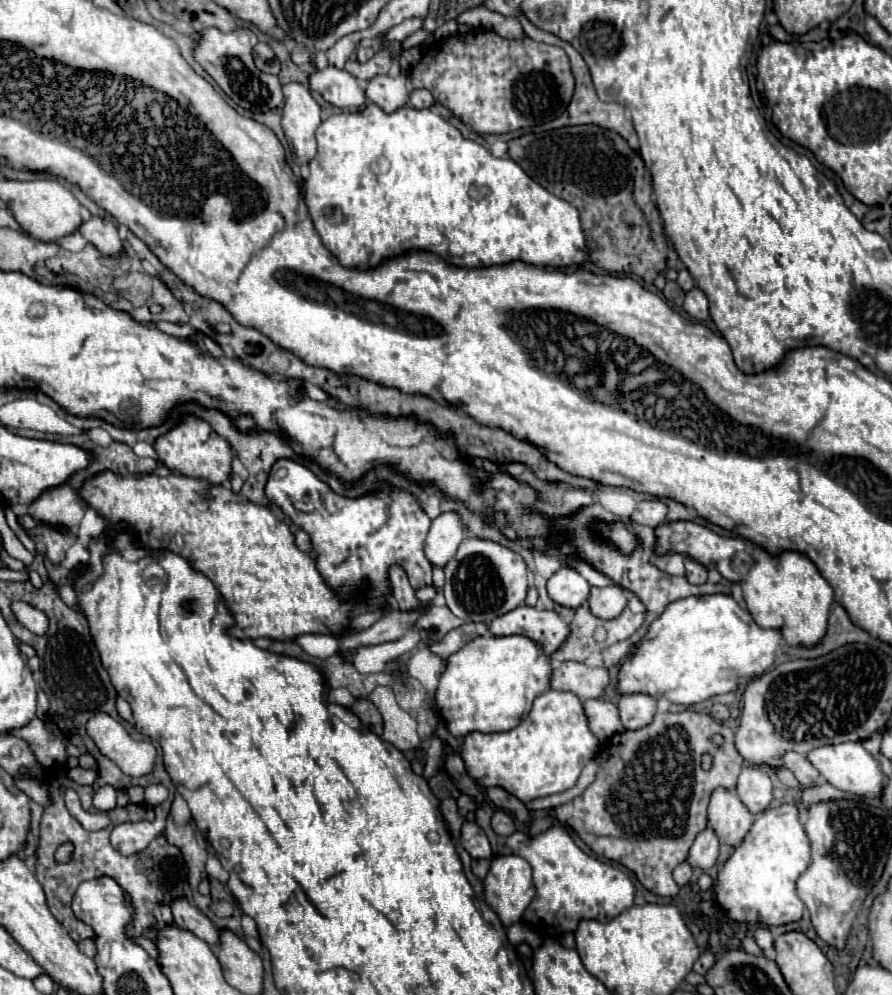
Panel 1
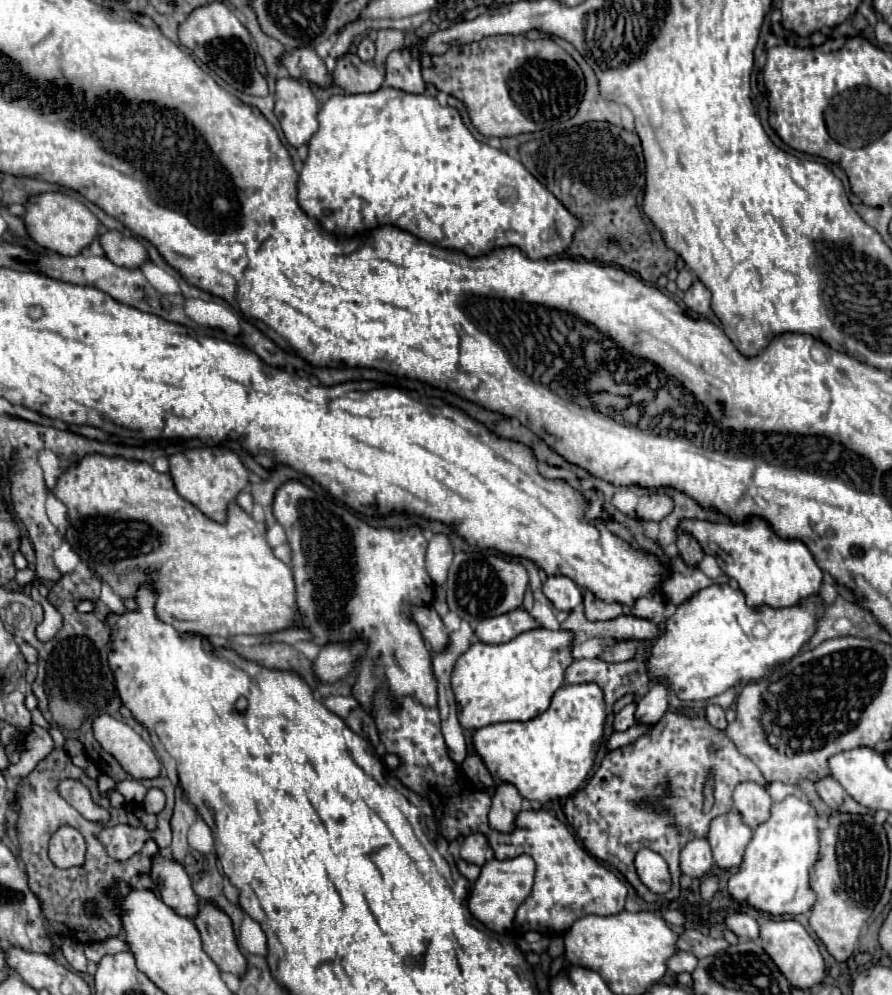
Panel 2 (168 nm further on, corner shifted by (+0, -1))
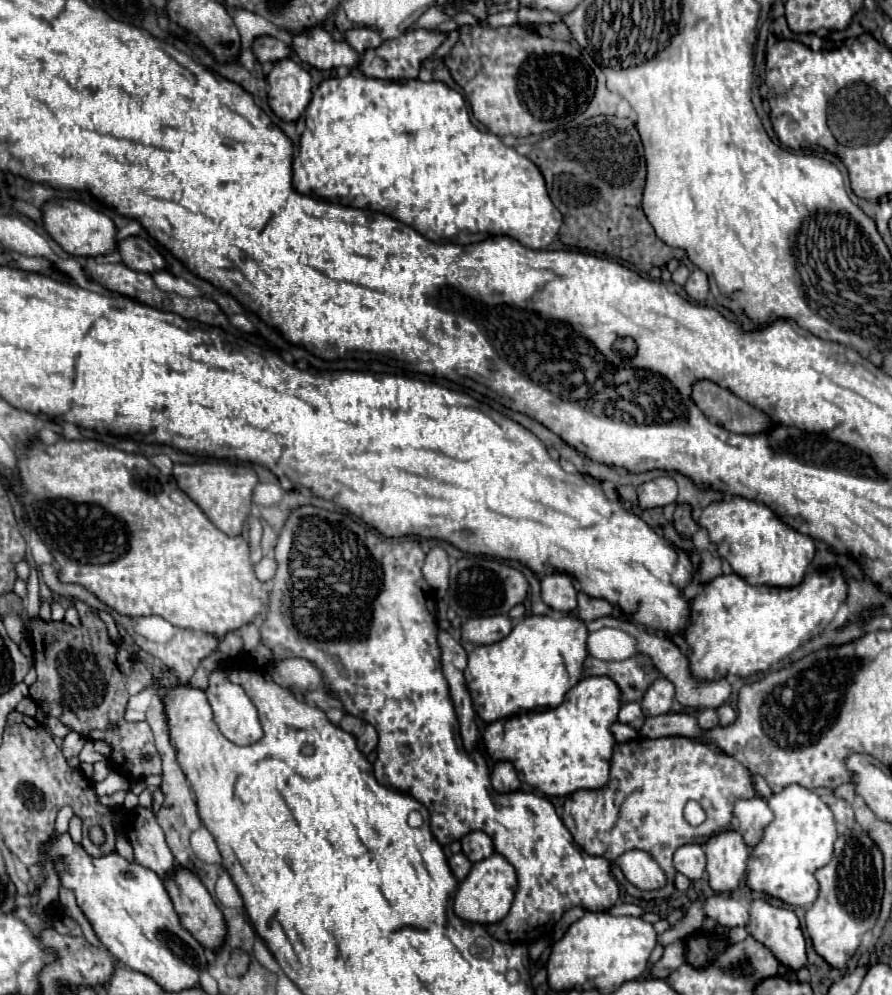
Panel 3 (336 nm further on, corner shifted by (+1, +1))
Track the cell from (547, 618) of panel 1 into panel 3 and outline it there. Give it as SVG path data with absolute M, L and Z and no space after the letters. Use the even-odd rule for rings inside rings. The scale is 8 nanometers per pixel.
M503 615L467 619L461 625L461 639L475 643L475 645L489 645L489 643L495 643L507 637L511 627L513 627L511 619Z

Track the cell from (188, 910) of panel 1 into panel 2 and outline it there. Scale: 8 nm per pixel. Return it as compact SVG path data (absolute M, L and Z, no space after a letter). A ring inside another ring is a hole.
M160 855L160 859L154 859L152 863L152 879L156 881L162 901L172 907L176 915L196 919L200 913L200 901L192 891L190 877L180 863L168 861Z

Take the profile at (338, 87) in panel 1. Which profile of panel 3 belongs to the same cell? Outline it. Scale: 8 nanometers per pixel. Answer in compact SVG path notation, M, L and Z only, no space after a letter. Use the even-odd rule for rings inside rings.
M263 35L263 37L257 37L253 41L253 55L257 57L259 63L269 63L269 61L275 63L275 61L291 55L291 45L281 41L281 39Z

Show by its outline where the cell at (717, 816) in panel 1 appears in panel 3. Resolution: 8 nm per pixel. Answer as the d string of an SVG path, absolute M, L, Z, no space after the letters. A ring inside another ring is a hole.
M723 829L705 845L709 887L717 893L735 891L747 871L749 847L735 829Z

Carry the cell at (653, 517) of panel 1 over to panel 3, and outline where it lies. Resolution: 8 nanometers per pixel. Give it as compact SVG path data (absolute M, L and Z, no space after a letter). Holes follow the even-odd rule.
M657 477L639 485L637 493L639 493L639 505L643 509L663 507L677 499L677 483L673 477Z

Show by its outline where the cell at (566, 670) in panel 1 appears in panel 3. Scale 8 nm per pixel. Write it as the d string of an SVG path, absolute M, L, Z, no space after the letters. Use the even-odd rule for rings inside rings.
M637 653L623 661L601 661L601 659L589 655L585 659L583 671L585 671L585 675L611 677L621 689L623 703L629 703L629 701L639 703L643 699L645 691L649 689L649 685L659 677L659 671L653 665L653 661L643 653Z

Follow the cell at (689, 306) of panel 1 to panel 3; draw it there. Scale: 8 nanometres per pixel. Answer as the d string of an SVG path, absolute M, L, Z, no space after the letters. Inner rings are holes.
M695 269L687 283L685 283L685 291L691 299L695 301L705 301L707 295L709 295L709 281L707 281L707 273L701 271L701 269Z

